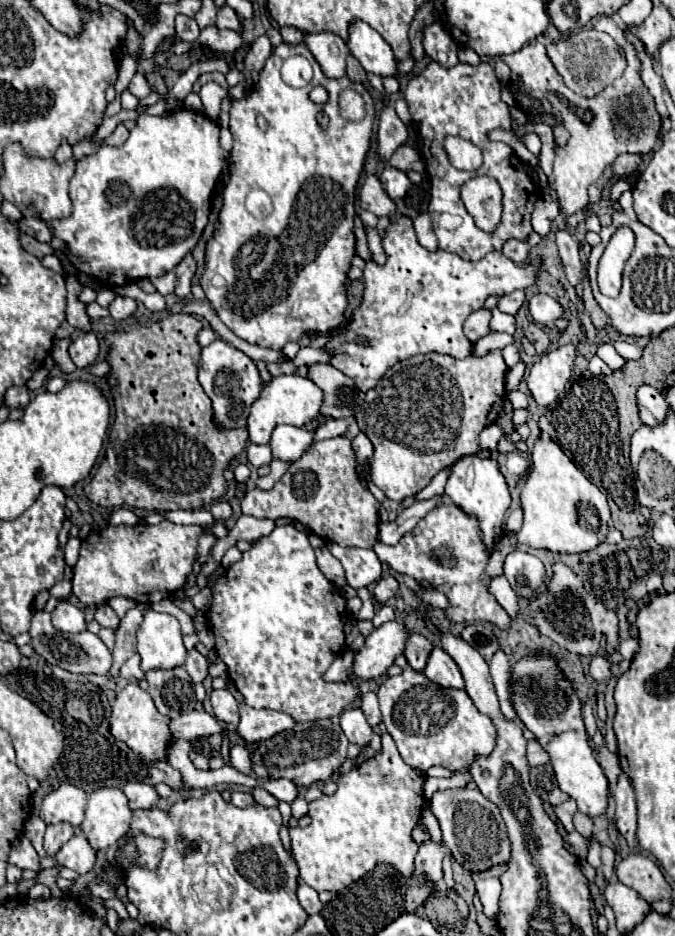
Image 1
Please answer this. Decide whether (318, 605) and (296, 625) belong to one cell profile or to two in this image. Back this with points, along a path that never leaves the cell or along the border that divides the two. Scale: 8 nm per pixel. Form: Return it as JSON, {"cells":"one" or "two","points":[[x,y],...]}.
{"cells":"one","points":[[315,608],[299,612]]}

